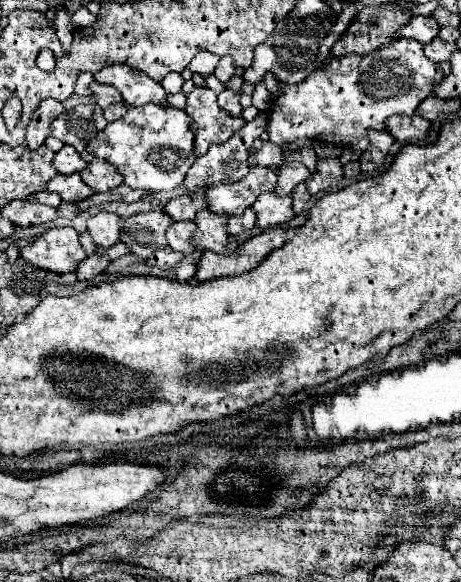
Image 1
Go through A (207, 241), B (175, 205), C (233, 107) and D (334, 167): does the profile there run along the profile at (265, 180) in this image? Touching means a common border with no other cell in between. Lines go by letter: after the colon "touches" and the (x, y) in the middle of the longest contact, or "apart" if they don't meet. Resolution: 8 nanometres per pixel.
A: touches (217, 212)
B: touches (206, 198)
C: apart
D: apart

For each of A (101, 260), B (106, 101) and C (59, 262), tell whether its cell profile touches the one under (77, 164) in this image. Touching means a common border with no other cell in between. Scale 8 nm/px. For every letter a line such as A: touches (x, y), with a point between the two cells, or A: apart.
A: apart
B: apart
C: apart

